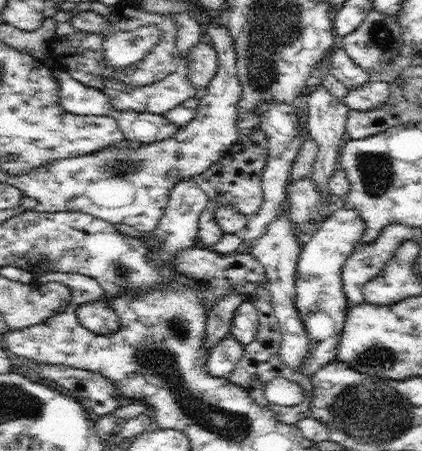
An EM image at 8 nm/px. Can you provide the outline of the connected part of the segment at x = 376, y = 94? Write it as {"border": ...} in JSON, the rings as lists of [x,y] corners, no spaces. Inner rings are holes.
{"border":[[[376,81],[365,83],[365,86],[347,90],[347,96],[343,98],[345,105],[357,111],[371,111],[377,109],[389,100],[389,82]]]}

